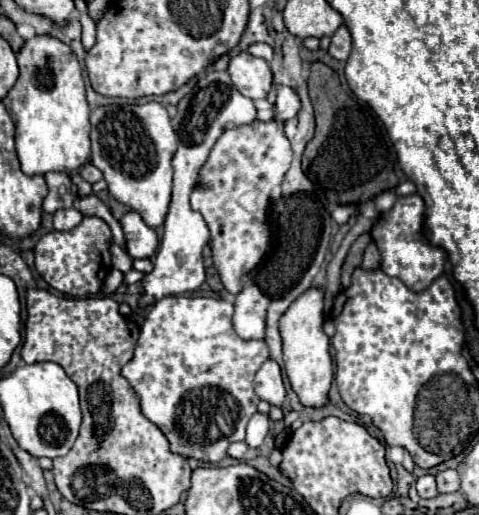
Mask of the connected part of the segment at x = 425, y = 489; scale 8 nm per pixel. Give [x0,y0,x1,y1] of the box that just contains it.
[417,474,437,498]

